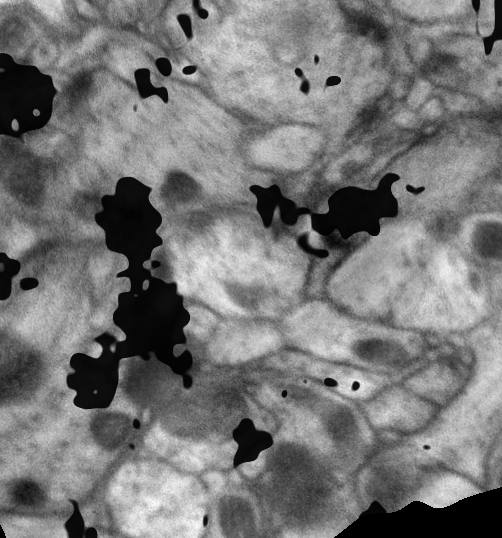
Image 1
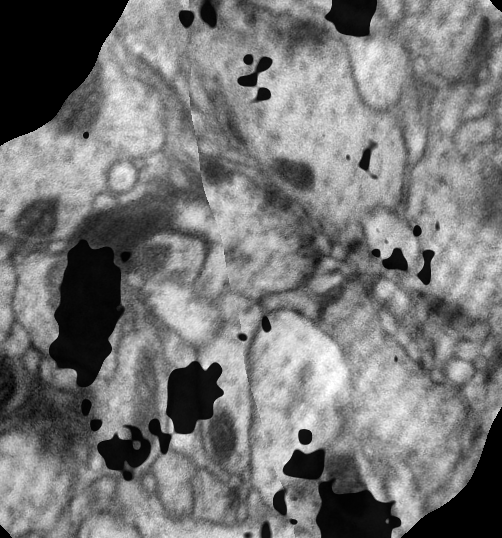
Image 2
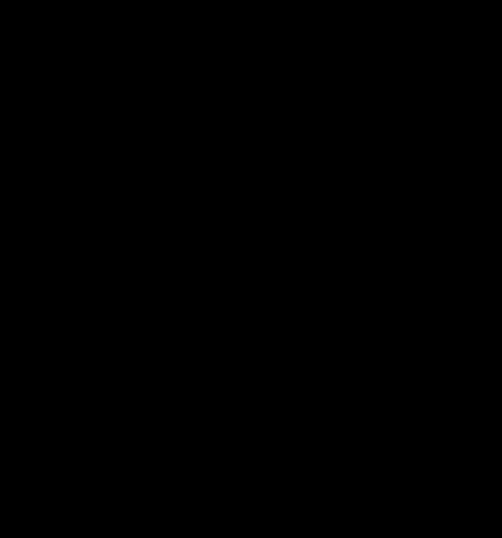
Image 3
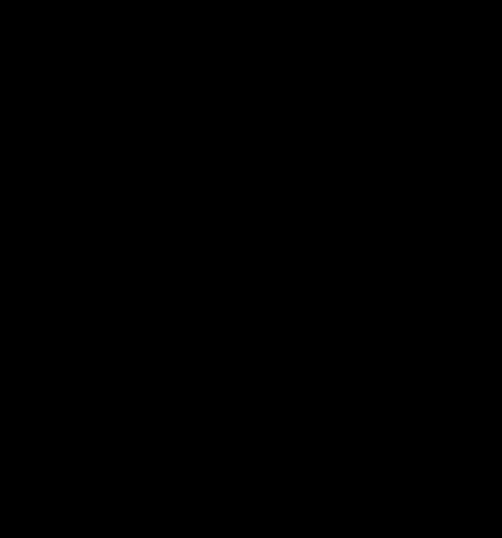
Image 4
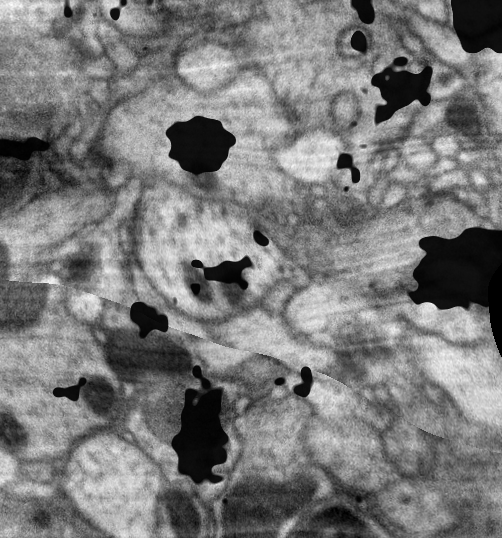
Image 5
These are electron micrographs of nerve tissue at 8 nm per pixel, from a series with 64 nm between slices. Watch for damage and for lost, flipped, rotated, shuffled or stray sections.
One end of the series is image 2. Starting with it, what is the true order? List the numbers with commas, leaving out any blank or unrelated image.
2, 1, 5

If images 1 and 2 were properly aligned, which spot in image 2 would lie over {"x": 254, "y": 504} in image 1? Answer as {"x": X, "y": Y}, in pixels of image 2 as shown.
{"x": 22, "y": 392}

